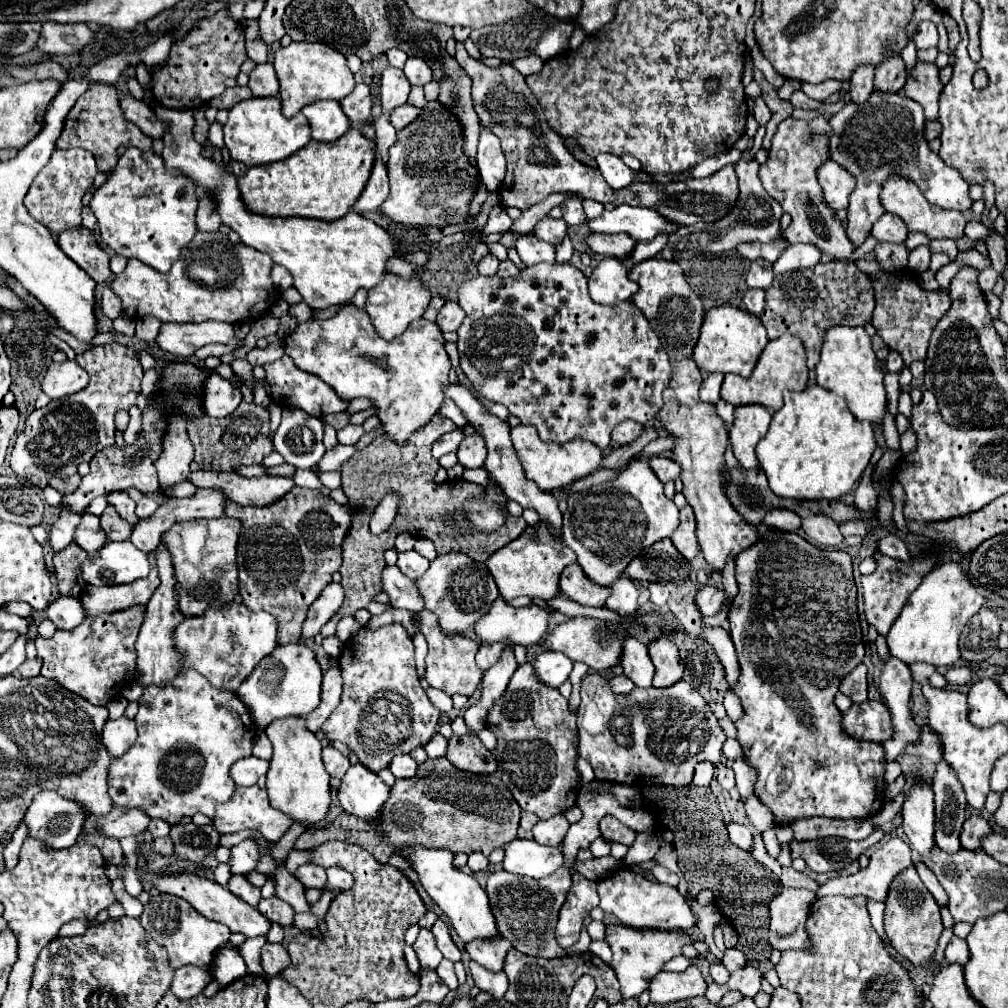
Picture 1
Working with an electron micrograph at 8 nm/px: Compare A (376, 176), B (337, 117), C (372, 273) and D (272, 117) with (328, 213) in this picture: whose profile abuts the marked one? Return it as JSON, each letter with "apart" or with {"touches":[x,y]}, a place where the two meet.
{"A":{"touches":[366,182]},"B":{"touches":[334,140]},"C":{"touches":[280,216]},"D":{"touches":[282,159]}}

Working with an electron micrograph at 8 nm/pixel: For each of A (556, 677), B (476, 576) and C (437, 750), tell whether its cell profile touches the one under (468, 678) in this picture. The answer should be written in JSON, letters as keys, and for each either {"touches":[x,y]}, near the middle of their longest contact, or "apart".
{"A":"apart","B":{"touches":[438,624]},"C":"apart"}

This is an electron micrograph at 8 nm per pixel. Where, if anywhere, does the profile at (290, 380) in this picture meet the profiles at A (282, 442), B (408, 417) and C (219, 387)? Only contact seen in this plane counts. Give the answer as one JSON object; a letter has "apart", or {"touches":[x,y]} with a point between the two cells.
{"A":{"touches":[303,410]},"B":{"touches":[317,376]},"C":"apart"}

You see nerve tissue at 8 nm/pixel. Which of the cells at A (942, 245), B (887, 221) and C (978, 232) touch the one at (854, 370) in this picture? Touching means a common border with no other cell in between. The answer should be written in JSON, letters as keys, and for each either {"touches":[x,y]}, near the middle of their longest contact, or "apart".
{"A":"apart","B":"apart","C":"apart"}

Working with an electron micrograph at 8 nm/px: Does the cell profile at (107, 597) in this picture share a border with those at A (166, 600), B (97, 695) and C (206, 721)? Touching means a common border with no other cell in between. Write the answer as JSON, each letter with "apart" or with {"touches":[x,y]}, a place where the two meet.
{"A":{"touches":[158,584]},"B":{"touches":[115,611]},"C":"apart"}

